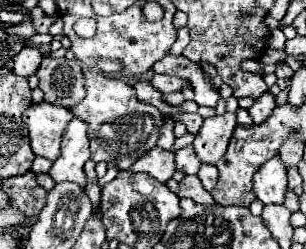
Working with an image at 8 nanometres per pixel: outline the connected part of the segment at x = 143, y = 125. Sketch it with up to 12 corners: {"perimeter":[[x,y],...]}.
{"perimeter":[[84,69],[72,107],[92,159],[128,171],[166,117],[130,83]]}

